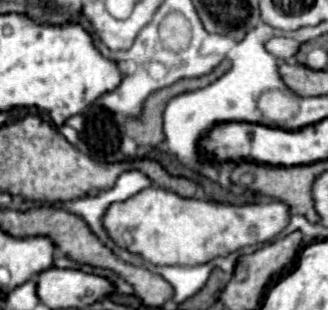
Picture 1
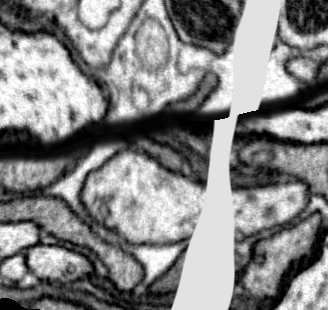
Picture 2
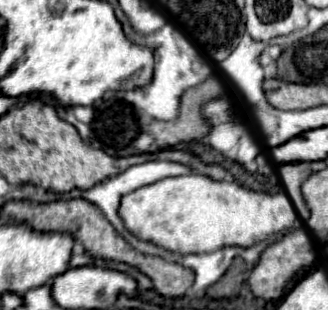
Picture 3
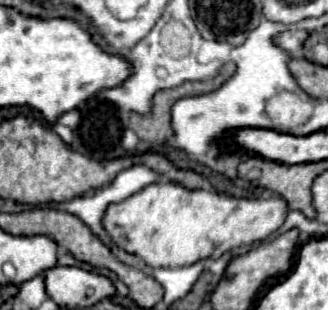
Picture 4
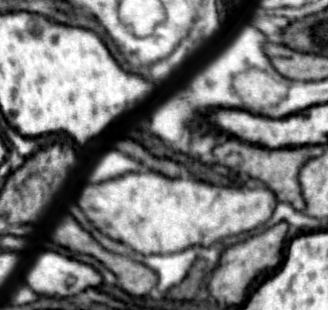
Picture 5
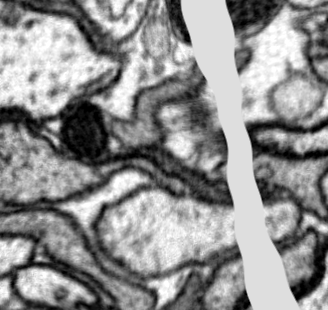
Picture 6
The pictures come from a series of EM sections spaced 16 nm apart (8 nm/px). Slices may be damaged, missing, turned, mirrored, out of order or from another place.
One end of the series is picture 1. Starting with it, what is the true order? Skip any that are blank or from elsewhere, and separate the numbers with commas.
1, 2, 4, 5, 6, 3

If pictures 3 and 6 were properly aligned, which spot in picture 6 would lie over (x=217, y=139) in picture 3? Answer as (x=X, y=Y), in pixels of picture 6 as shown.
(x=175, y=146)

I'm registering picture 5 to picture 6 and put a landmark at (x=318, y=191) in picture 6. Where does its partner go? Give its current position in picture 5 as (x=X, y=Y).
(x=298, y=184)

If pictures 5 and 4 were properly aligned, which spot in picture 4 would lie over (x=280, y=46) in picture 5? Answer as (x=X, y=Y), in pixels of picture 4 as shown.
(x=303, y=62)

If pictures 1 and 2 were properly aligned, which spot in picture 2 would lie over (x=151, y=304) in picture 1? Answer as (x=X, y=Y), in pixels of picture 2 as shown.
(x=123, y=288)

